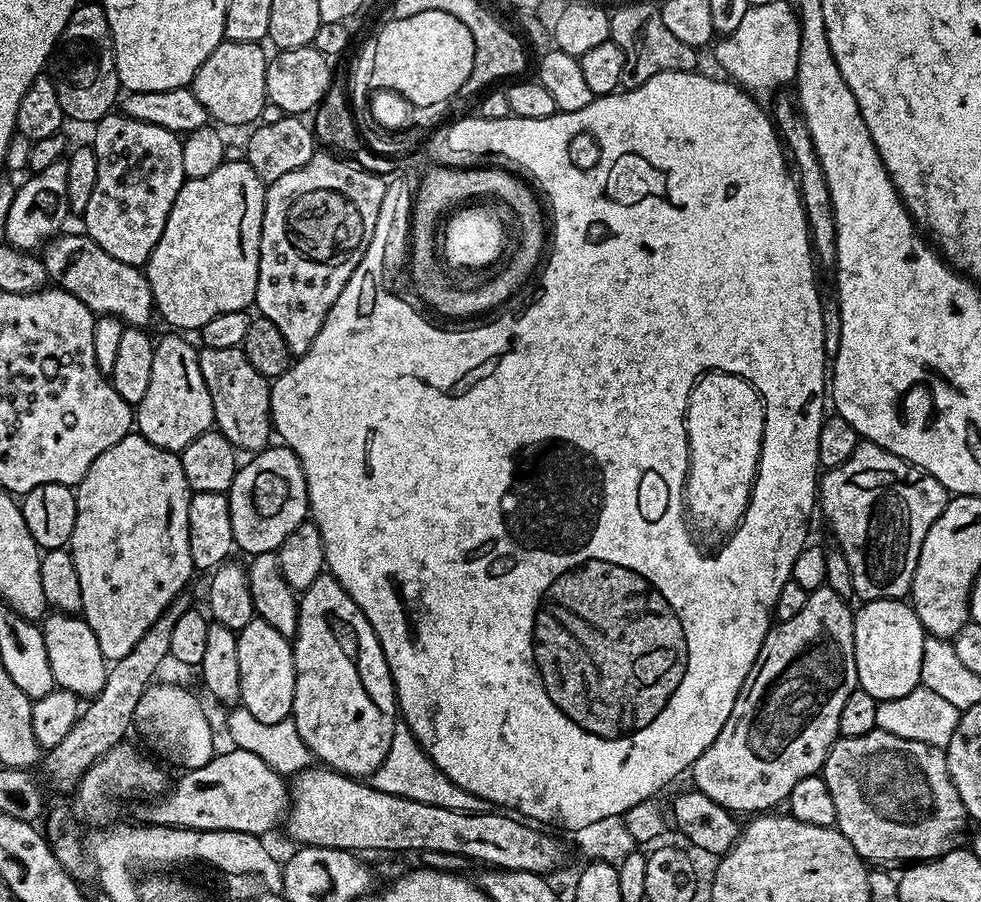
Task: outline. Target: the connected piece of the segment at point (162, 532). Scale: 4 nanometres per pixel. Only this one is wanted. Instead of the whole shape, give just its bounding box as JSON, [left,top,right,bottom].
[70,434,194,662]

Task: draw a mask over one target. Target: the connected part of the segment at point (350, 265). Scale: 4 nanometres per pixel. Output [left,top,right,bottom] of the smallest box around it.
[254,150,388,357]

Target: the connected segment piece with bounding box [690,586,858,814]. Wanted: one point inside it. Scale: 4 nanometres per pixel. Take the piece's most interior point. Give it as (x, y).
(785, 720)

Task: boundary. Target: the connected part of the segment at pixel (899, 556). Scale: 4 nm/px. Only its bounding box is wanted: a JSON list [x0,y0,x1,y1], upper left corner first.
[818,442,950,601]

